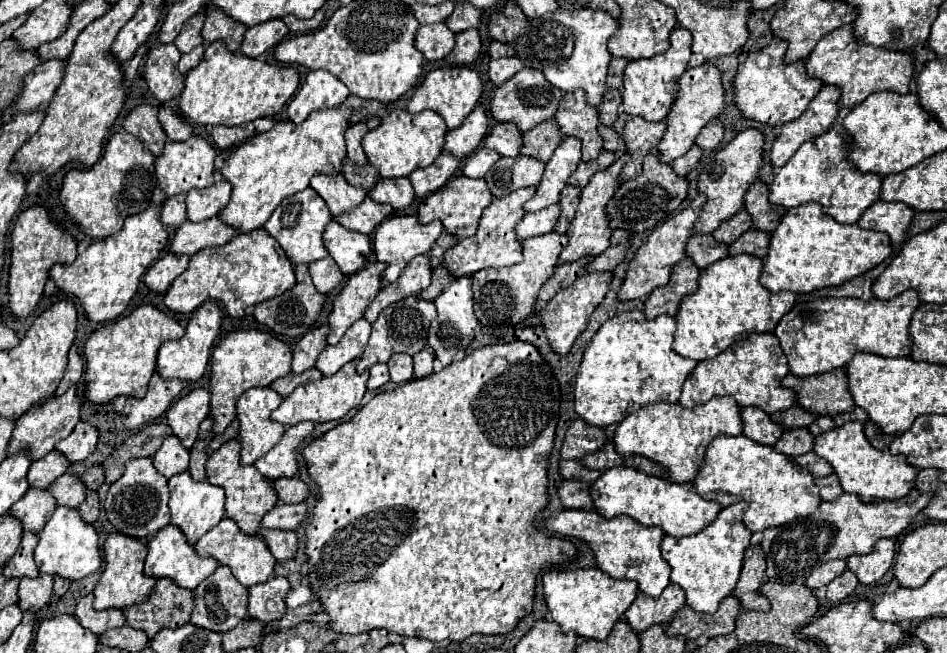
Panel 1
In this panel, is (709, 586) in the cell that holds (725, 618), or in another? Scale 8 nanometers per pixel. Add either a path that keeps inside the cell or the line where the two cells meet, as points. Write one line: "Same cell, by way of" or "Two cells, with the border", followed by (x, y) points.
Two cells, with the border (686, 606), (689, 606), (696, 614), (713, 614), (716, 608), (719, 608), (719, 603), (731, 595)

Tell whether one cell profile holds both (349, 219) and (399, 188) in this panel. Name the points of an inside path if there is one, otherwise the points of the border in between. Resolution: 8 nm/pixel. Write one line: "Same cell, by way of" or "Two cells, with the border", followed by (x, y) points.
Two cells, with the border (368, 196), (377, 203), (389, 204), (391, 207), (393, 207), (394, 210)

